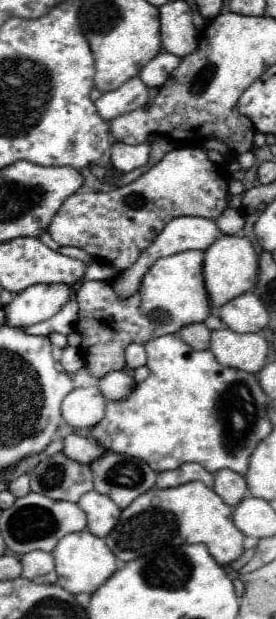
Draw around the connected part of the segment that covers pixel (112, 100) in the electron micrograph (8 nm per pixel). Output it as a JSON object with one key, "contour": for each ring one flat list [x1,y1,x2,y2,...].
{"contour":[[132,77,116,91,104,93,96,101,96,109,104,121,112,121,118,115,144,107,148,103,148,93,150,89,140,81,140,77]]}

